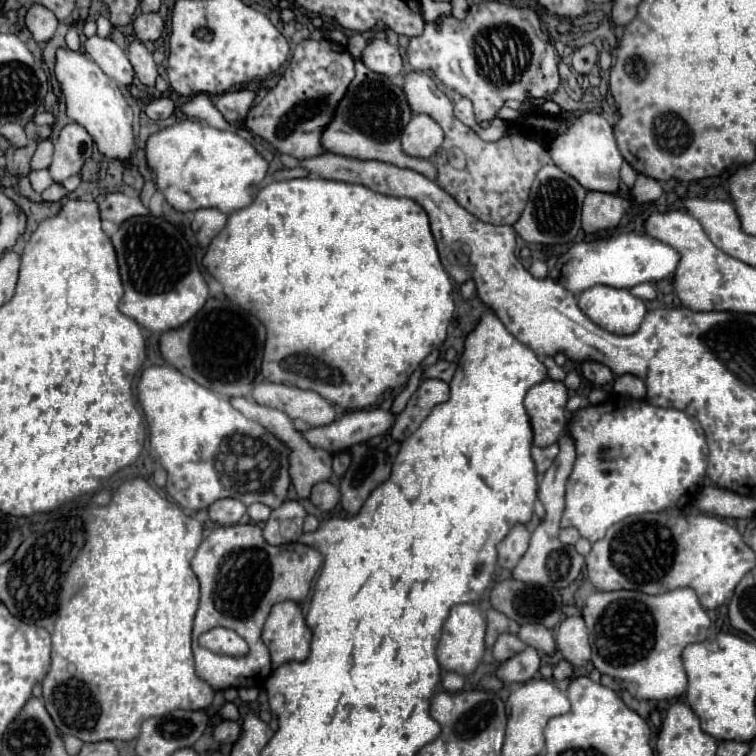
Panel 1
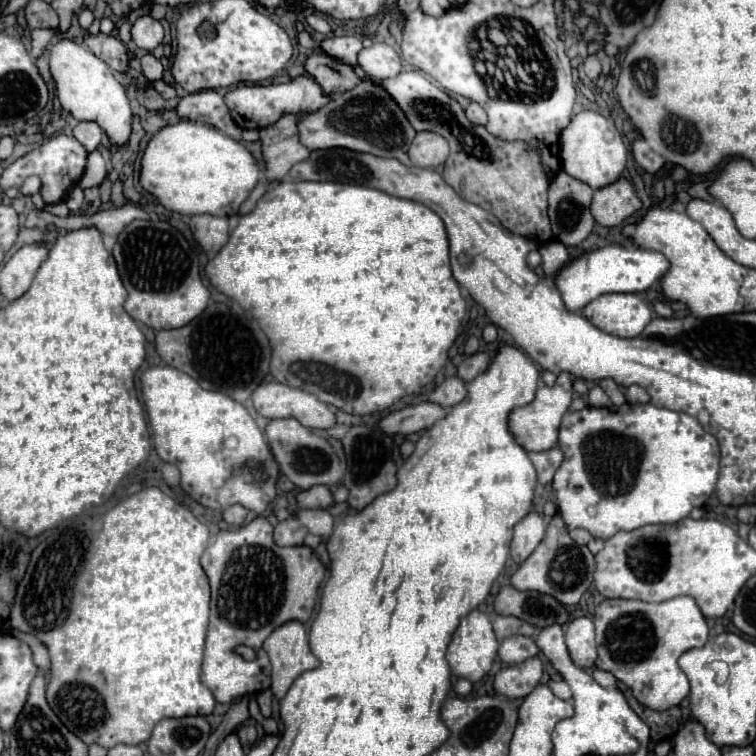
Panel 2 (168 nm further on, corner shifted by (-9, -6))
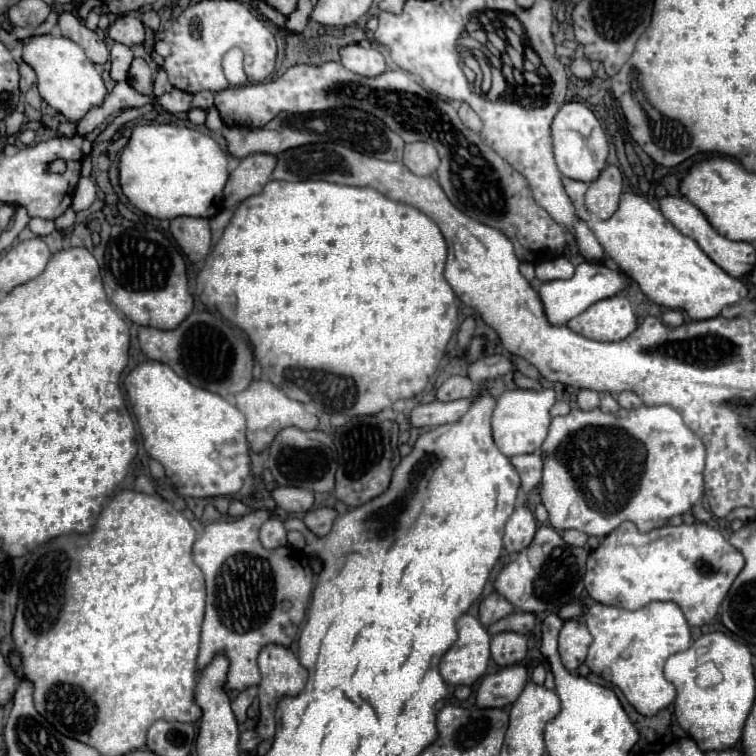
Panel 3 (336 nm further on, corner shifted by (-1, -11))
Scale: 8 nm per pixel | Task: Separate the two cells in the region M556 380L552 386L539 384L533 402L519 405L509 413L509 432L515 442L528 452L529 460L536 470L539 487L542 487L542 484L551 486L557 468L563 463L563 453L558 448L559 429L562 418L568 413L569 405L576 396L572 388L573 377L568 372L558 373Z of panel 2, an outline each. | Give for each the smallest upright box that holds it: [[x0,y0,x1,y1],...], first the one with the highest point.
[[509,372,576,452],[528,447,563,487]]

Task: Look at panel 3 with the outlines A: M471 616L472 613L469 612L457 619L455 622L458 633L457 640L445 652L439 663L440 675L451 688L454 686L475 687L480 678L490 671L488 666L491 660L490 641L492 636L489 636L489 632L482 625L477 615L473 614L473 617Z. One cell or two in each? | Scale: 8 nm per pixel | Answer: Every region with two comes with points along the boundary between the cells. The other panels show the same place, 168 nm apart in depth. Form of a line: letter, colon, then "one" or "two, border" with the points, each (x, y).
A: one

